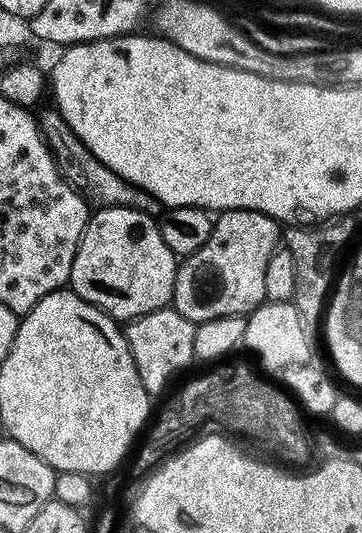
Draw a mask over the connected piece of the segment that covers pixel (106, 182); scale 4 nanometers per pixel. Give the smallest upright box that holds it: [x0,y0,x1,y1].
[38,114,164,217]

